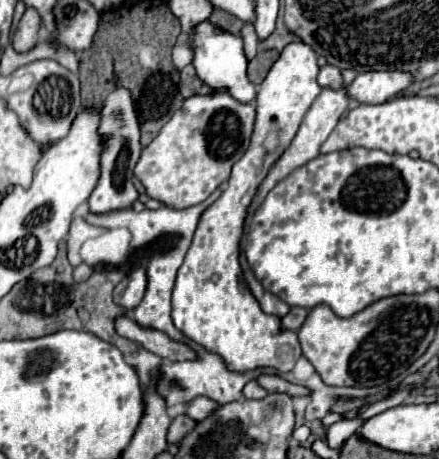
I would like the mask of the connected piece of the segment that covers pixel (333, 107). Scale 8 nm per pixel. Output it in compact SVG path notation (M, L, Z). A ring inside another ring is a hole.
M323 88L321 90L321 94L319 94L319 98L315 100L315 104L309 108L309 112L305 114L305 120L303 120L303 124L301 124L301 128L299 128L299 132L297 132L297 136L293 138L293 142L291 142L291 146L285 150L285 154L279 158L279 162L273 166L273 170L267 174L267 178L263 180L263 184L259 186L259 190L257 190L257 194L255 194L255 198L253 198L253 204L249 206L249 216L247 216L247 222L249 222L249 218L253 216L253 212L255 212L255 208L265 200L265 196L267 196L267 192L277 184L277 182L281 182L285 176L289 176L295 168L299 168L301 164L307 164L309 160L313 160L317 154L319 154L319 146L327 140L327 136L331 134L331 130L337 126L337 122L339 122L339 118L341 118L341 114L343 114L343 110L347 108L347 104L349 104L349 98L347 98L347 94L345 94L345 88L341 88L341 90L331 90L331 88Z

